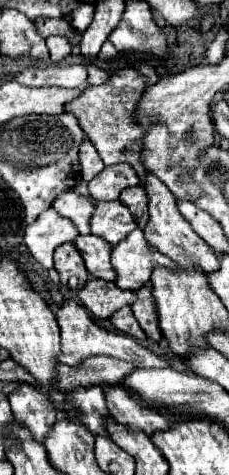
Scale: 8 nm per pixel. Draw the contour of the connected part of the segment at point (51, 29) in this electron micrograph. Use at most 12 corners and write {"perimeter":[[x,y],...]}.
{"perimeter":[[39,17],[33,21],[37,33],[67,37],[75,47],[77,33],[67,19]]}

